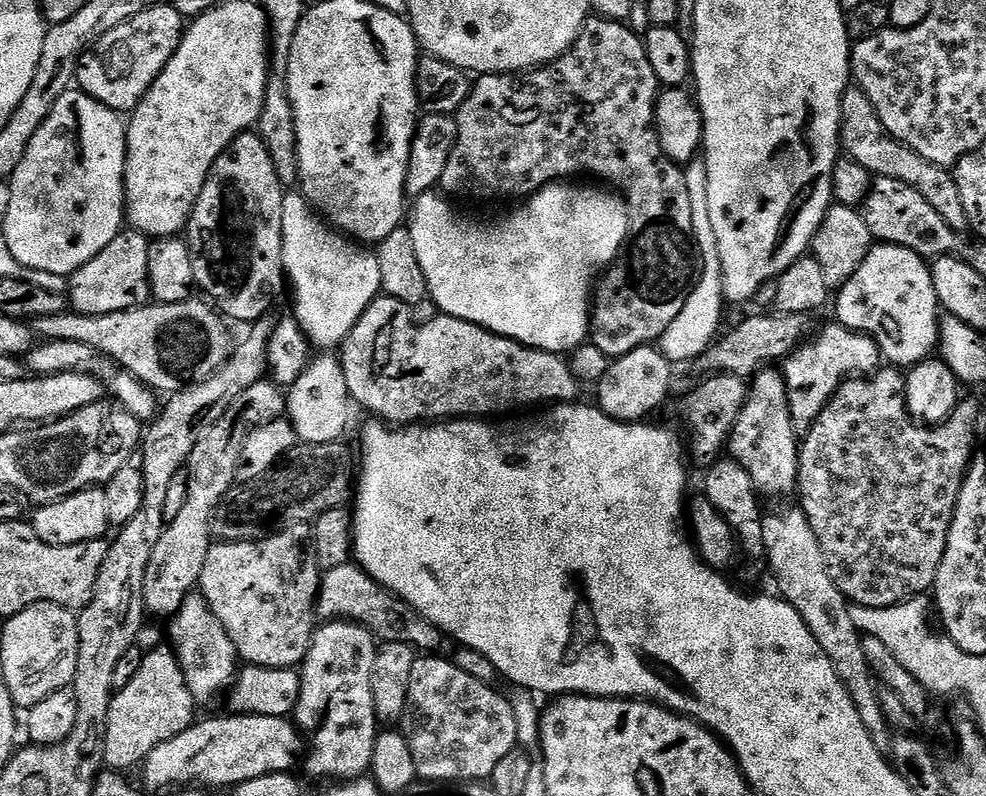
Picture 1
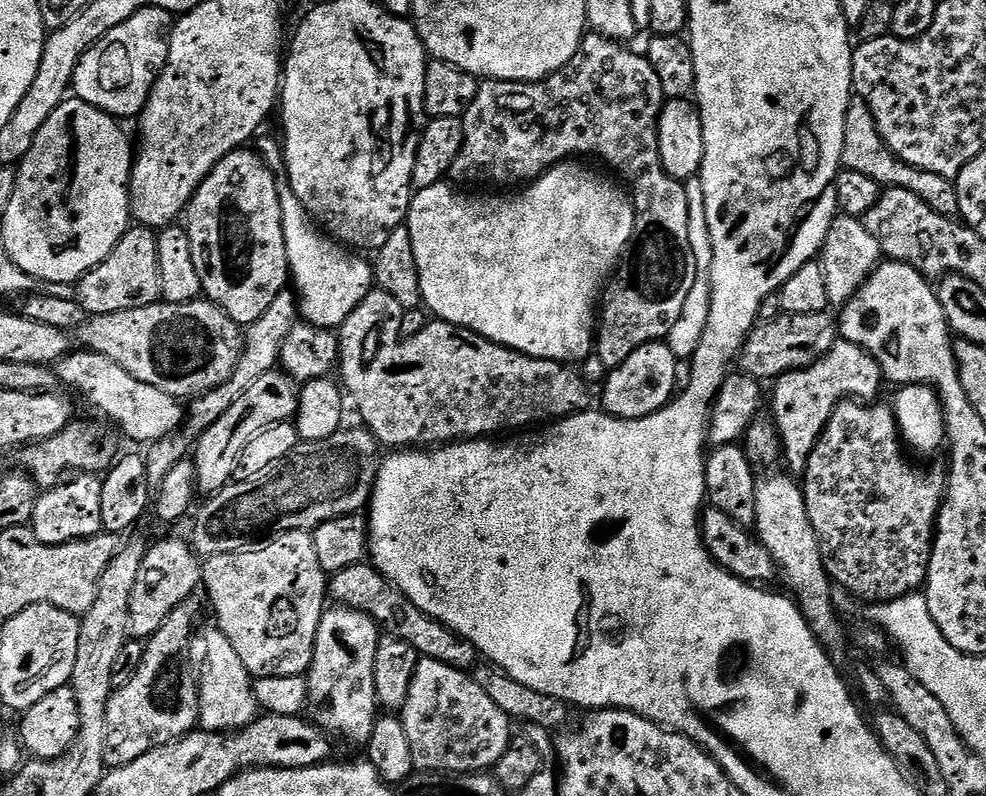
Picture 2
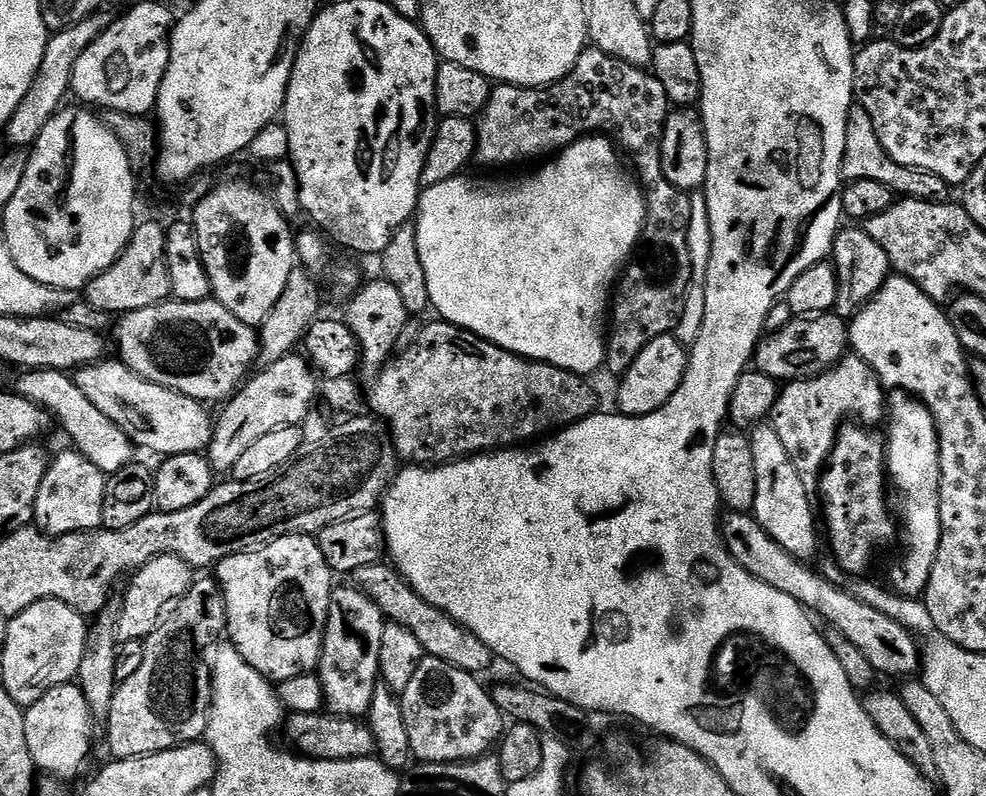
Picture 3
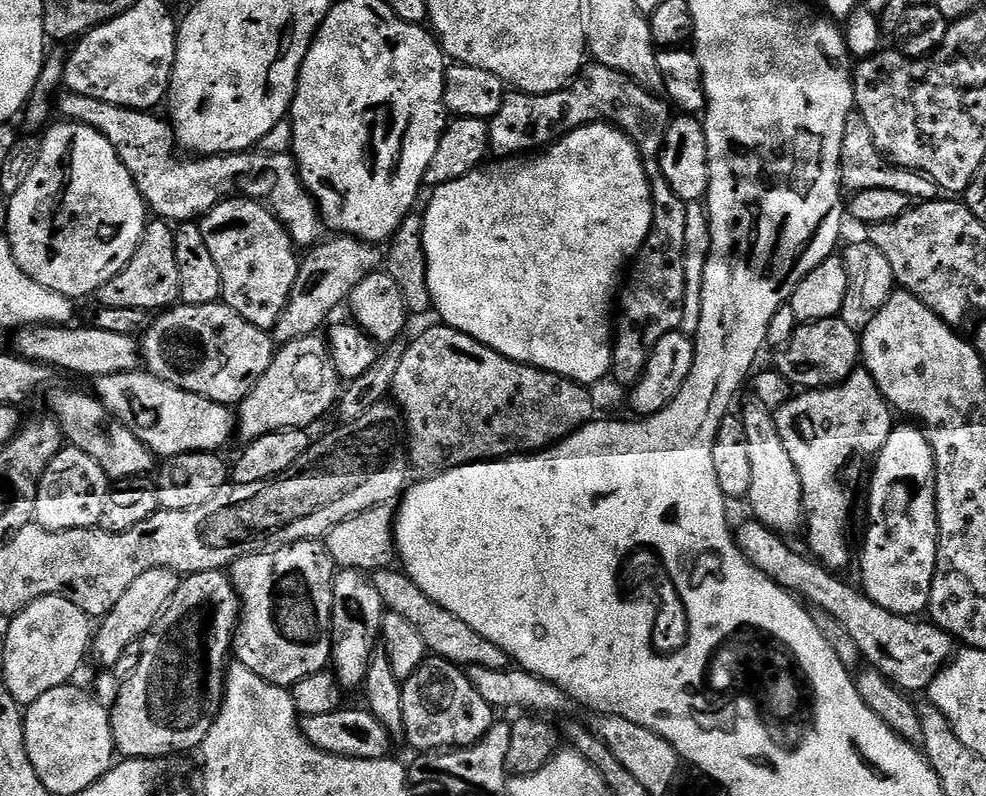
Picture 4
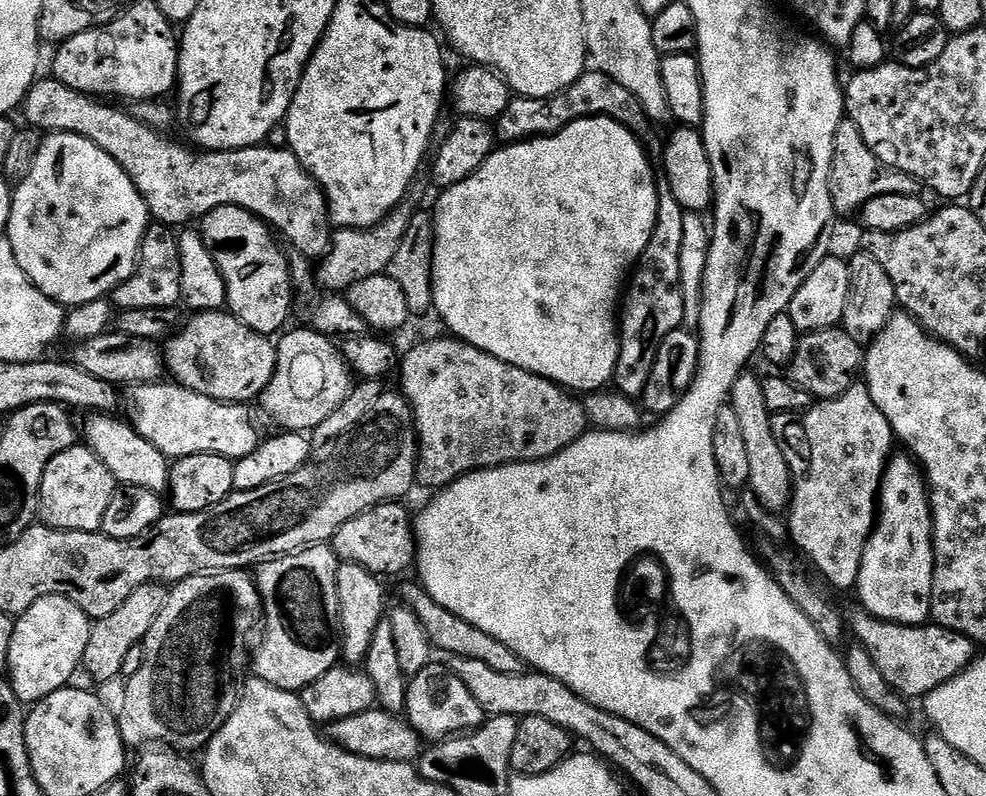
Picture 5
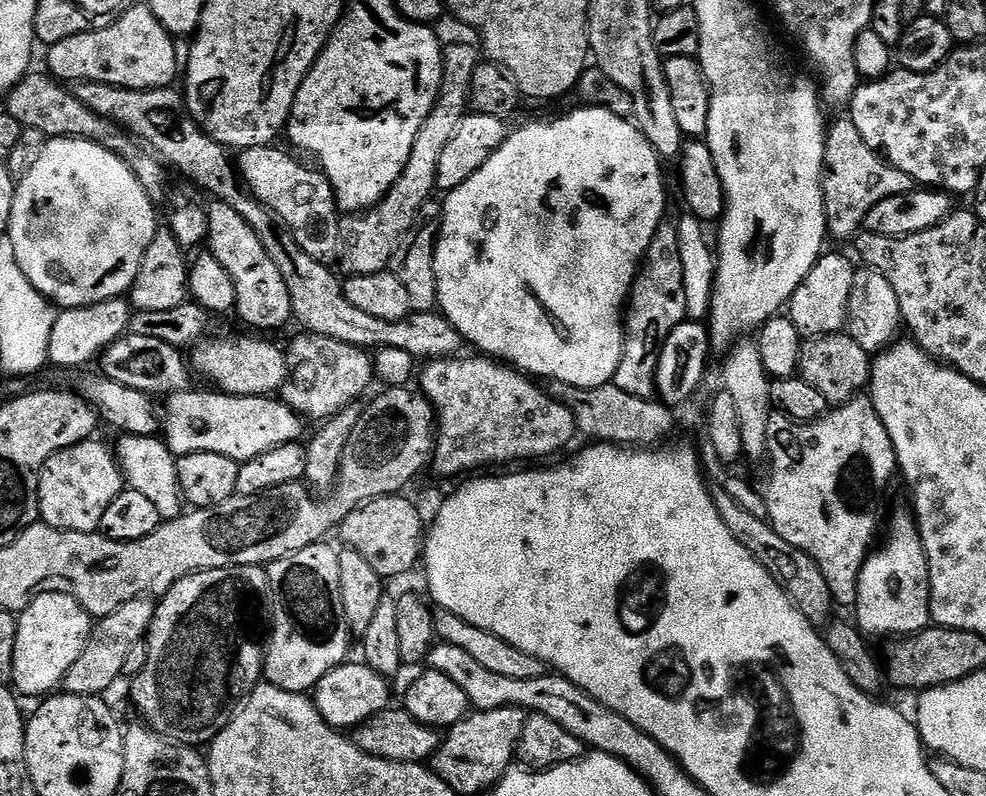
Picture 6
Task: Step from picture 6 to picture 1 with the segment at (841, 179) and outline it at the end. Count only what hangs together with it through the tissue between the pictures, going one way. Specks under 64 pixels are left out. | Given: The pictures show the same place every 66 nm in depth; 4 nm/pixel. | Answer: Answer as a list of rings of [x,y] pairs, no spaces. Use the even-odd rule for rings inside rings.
[[[855,86],[845,90],[842,98],[840,143],[847,159],[858,162],[858,166],[872,173],[873,177],[885,176],[906,182],[906,186],[918,190],[918,194],[922,194],[922,198],[926,198],[926,202],[930,202],[930,206],[934,206],[934,210],[942,214],[946,226],[961,234],[969,231],[966,206],[962,206],[962,194],[958,190],[955,175],[949,169],[926,162],[926,158],[914,154],[914,150],[895,140],[886,126],[882,126],[882,118],[878,118],[878,110],[874,110],[870,98],[866,98],[863,90]]]

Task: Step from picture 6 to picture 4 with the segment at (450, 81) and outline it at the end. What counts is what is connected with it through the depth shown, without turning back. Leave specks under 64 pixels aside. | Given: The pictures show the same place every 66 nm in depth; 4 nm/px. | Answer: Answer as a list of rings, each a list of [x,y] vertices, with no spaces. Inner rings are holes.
[[[339,234],[328,239],[315,245],[305,255],[309,255],[308,257],[303,257],[290,290],[290,298],[286,302],[275,328],[270,332],[277,345],[289,344],[298,338],[306,338],[319,333],[321,331],[319,328],[323,329],[329,323],[328,315],[339,304],[343,305],[347,301],[354,286],[358,286],[358,282],[362,282],[362,278],[366,278],[371,272],[375,272],[381,267],[382,252],[377,245],[367,244],[365,240],[357,240],[354,236]]]

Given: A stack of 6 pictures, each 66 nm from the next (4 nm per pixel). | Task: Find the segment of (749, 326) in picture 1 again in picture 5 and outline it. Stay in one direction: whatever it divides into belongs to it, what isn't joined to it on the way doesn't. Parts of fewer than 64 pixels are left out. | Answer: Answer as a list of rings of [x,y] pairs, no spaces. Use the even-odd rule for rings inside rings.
[[[843,327],[806,332],[799,337],[793,358],[786,365],[786,375],[817,401],[837,400],[843,392],[850,390],[852,384],[857,383],[864,358],[862,346],[854,342],[854,338],[850,338]]]

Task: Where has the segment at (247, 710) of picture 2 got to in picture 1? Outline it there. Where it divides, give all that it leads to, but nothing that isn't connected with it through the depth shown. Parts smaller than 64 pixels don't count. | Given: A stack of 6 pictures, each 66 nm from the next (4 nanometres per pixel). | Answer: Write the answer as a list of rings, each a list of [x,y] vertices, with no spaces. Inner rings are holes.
[[[193,594],[182,602],[182,606],[171,617],[172,641],[171,647],[184,667],[184,677],[197,701],[212,700],[220,691],[227,689],[238,675],[238,657],[236,647],[230,642],[222,622],[210,610],[203,596]]]

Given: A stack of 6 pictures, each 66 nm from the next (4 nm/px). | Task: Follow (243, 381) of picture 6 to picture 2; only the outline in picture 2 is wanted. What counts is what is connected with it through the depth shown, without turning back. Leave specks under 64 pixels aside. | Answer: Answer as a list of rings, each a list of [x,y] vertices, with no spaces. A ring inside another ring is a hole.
[[[207,298],[185,304],[158,303],[122,314],[88,316],[78,329],[85,349],[106,354],[138,382],[158,386],[177,398],[195,398],[222,386],[234,374],[246,343],[245,333]]]

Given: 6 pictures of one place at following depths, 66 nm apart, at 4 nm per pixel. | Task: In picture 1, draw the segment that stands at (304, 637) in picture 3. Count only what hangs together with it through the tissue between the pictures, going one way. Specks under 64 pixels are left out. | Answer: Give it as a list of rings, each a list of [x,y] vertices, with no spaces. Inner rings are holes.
[[[277,534],[250,542],[216,542],[206,554],[199,595],[208,603],[218,622],[222,622],[230,642],[236,647],[237,657],[245,665],[296,670],[303,665],[312,645],[312,633],[318,627],[316,598],[320,594],[322,569],[315,555],[307,547],[299,548],[292,536],[295,535]]]

